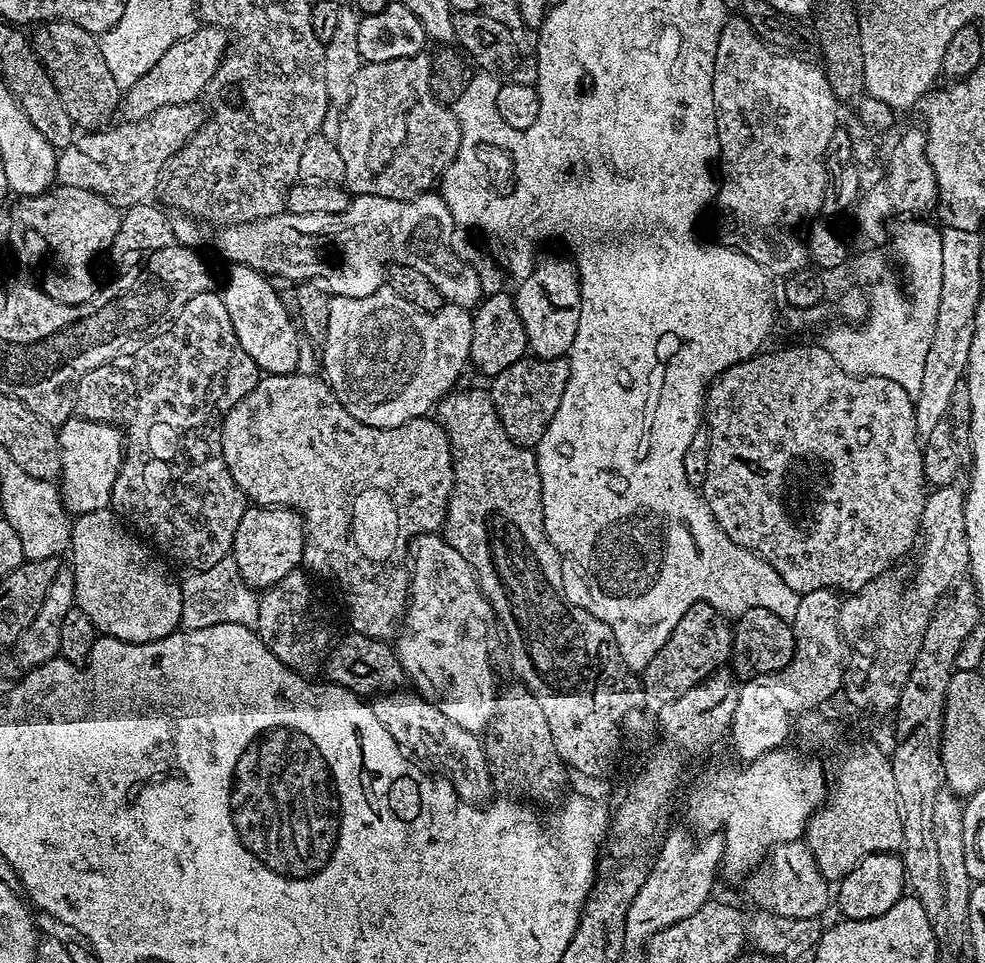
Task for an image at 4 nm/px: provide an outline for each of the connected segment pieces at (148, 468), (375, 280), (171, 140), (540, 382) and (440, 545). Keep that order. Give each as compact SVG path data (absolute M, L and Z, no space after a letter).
M213 290L202 294L194 294L194 298L175 309L174 315L167 321L167 324L168 329L165 332L157 331L152 334L157 334L157 336L149 335L144 338L149 338L149 340L141 339L139 341L141 344L136 349L133 347L131 350L121 351L112 359L94 366L89 372L82 374L74 385L74 412L82 420L93 419L103 424L115 424L123 435L124 457L120 459L118 478L112 487L112 502L110 505L112 511L116 513L121 521L131 525L137 533L145 532L165 552L163 555L169 561L177 560L178 563L185 564L188 570L203 570L229 559L232 552L232 543L238 530L238 522L242 518L246 507L244 491L236 485L224 461L222 442L220 441L220 427L224 424L226 413L243 396L250 394L250 390L254 390L254 386L259 382L262 373L256 367L254 358L250 358L250 354L246 354L242 350L242 346L238 342L238 334L234 334L234 322L230 322L230 314L226 314L224 298L219 291Z
M429 190L421 192L419 196L413 196L406 200L395 200L394 198L386 198L385 196L356 196L349 203L345 212L338 214L294 214L290 211L277 212L274 216L267 216L264 220L255 220L254 222L242 222L241 224L226 224L215 229L216 232L216 248L225 256L226 259L232 260L233 265L245 264L254 270L265 273L268 276L281 276L282 278L290 278L297 282L311 282L317 284L322 291L328 293L329 297L345 296L346 298L366 298L366 294L374 294L374 290L378 290L386 280L386 269L390 264L405 264L406 266L414 266L414 270L426 274L426 278L430 278L430 282L434 282L434 286L439 290L441 297L449 304L457 304L460 308L469 310L475 309L485 295L480 285L478 274L475 272L474 266L454 250L453 233L458 225L451 216L450 210L447 208L446 202L440 194Z
M196 102L161 106L144 118L138 118L137 121L121 119L113 128L105 127L103 130L92 130L87 134L77 135L72 143L59 149L56 157L55 179L66 188L81 188L96 192L105 200L115 204L120 210L128 208L132 204L145 203L151 197L148 195L156 192L160 167L177 150L184 148L186 142L192 139L192 135L203 127L206 116L203 111L200 113L199 106L200 104Z
M525 358L514 362L514 366L506 366L506 370L491 377L490 391L494 410L511 440L521 444L523 448L535 449L540 443L542 434L546 434L546 426L550 426L558 410L558 402L562 402L562 394L566 390L569 378L570 366L564 358L559 360Z
M425 534L411 543L410 595L402 631L394 640L396 657L411 687L438 706L450 722L458 722L467 732L483 733L496 713L498 695L494 664L488 661L488 627L494 624L492 606L480 591L466 558L446 543L443 535Z

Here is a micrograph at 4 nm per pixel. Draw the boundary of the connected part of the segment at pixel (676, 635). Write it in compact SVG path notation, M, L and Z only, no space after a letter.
M698 602L682 614L678 626L670 630L670 638L650 658L650 662L642 673L644 695L649 701L656 700L657 705L674 702L674 698L682 698L686 690L694 690L707 676L721 671L729 663L732 655L733 625L723 612L714 610L706 602Z

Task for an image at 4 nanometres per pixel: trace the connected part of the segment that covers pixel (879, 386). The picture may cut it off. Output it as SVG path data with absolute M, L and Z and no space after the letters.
M819 343L796 344L793 348L780 348L777 352L766 351L730 366L706 389L702 409L708 434L708 465L702 489L704 501L728 538L748 552L756 553L771 568L778 570L782 582L786 582L790 590L801 594L823 588L839 590L844 594L860 592L871 580L900 562L911 548L913 551L918 540L926 481L922 470L922 444L915 430L913 397L908 396L898 382L890 382L888 378L851 376L838 366L838 362L834 362L834 358L830 358L828 351Z

